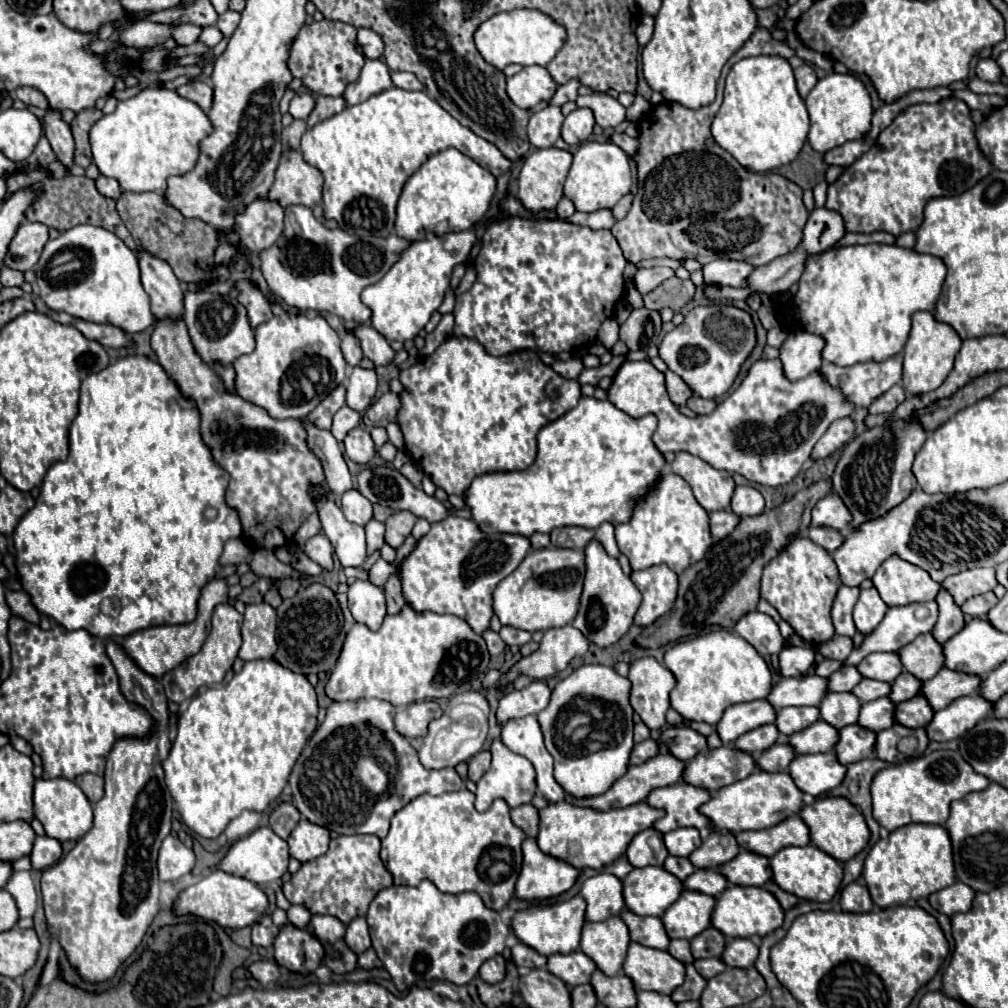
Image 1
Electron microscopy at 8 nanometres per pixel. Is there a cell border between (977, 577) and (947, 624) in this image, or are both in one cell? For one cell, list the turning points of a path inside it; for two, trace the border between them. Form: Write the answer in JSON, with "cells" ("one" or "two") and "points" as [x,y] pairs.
{"cells":"two","points":[[941,587],[946,588],[955,598],[956,604],[961,607]]}

